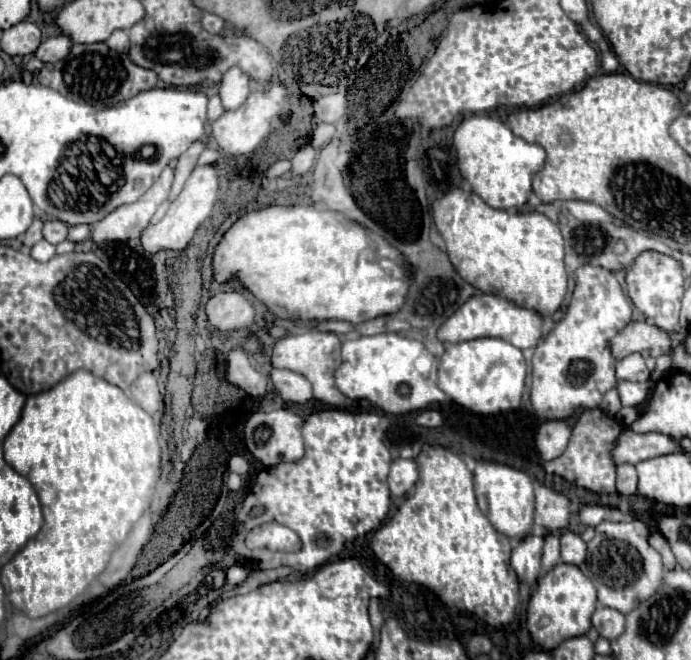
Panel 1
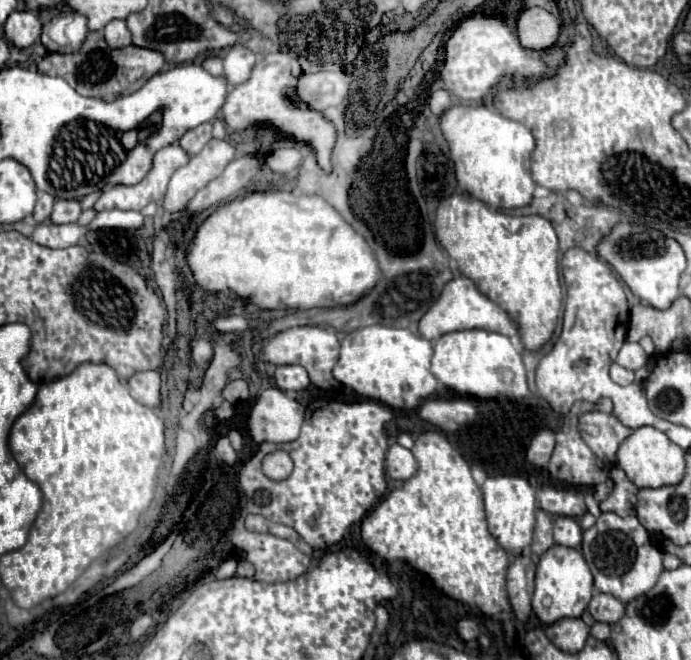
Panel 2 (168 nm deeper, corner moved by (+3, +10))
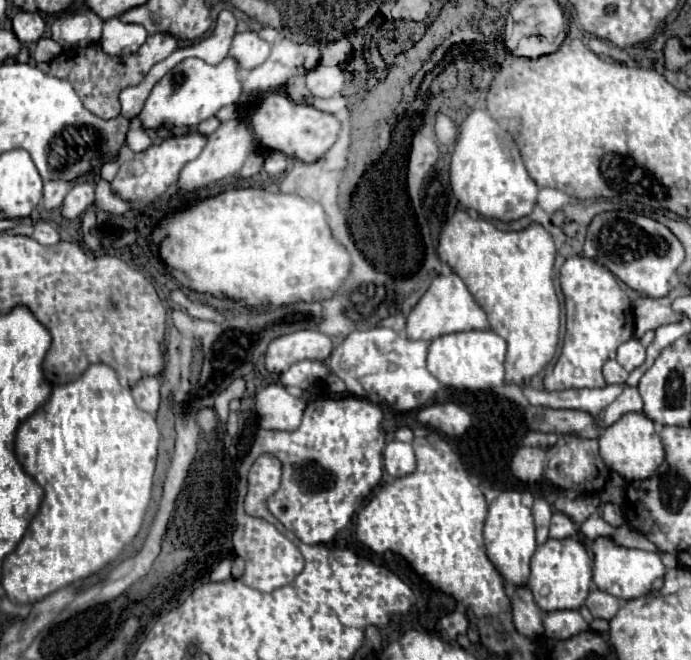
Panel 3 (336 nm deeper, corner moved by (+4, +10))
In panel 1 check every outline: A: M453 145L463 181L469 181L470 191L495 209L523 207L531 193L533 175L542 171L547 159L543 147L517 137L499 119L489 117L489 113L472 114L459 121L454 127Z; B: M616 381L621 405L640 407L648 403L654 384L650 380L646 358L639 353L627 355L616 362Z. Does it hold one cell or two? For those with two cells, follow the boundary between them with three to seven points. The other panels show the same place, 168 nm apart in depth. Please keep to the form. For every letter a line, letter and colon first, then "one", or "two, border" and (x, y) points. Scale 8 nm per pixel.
A: one
B: two, border (649, 380), (621, 380), (618, 382)

